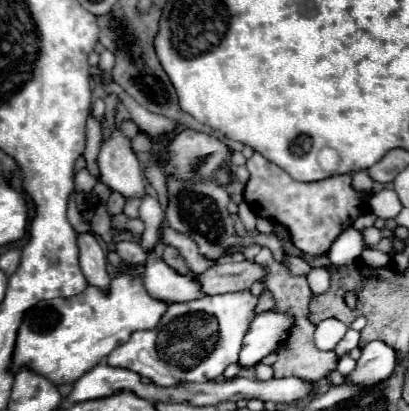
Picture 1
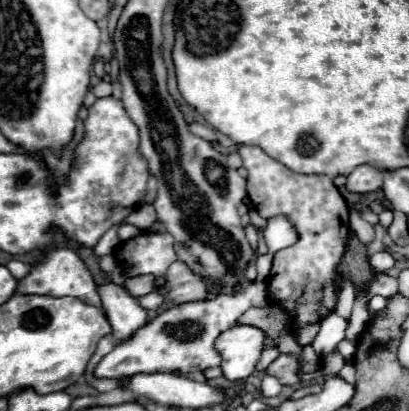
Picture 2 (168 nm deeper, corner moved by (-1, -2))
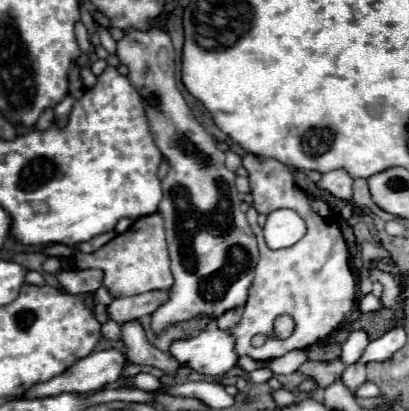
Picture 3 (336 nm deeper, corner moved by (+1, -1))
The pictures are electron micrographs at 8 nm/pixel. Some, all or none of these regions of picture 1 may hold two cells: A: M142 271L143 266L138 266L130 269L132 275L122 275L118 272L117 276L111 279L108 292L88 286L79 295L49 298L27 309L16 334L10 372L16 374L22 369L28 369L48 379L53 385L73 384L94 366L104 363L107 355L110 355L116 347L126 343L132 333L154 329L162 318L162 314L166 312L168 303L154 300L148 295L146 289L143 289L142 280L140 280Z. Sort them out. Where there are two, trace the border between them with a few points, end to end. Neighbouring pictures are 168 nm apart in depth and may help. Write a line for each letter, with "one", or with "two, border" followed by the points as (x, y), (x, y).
A: one

